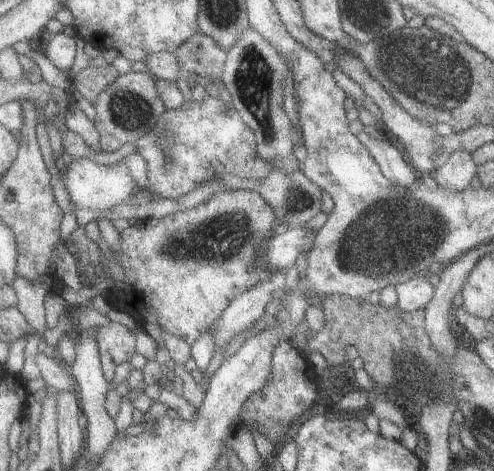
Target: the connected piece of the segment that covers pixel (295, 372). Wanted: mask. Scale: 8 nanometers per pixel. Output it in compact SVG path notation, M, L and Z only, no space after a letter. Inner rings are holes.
M288 340L276 345L271 358L271 374L260 391L252 393L239 412L237 424L244 424L252 432L256 428L271 442L280 442L294 418L312 406L318 392L318 374L301 350L293 348Z

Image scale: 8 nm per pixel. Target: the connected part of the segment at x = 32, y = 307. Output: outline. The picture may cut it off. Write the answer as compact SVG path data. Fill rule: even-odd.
M44 275L43 281L31 281L24 277L18 277L10 286L17 294L15 307L19 308L20 312L28 319L28 336L36 333L42 334L48 327L44 301L52 292L51 278Z

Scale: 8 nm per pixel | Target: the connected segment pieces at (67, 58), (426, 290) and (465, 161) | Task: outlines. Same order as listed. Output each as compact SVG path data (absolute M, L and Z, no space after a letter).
M64 32L47 33L40 38L40 50L60 70L69 71L76 58L76 39Z
M427 273L414 275L410 280L397 284L395 289L398 301L395 306L407 313L424 309L432 300L435 287L430 283L428 276Z
M461 150L449 155L447 162L431 173L432 178L438 186L451 191L467 189L477 173L477 166L472 160L471 153Z

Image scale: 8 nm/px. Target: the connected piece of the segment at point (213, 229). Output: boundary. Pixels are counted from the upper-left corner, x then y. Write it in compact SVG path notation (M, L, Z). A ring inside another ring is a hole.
M226 189L193 208L130 224L120 233L119 249L110 253L124 270L124 288L142 290L144 308L149 313L156 313L161 330L191 345L211 328L232 300L276 272L268 268L264 260L264 250L272 240L276 225L273 208L256 191Z

